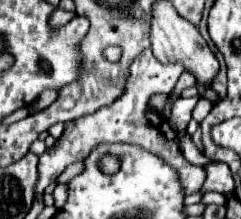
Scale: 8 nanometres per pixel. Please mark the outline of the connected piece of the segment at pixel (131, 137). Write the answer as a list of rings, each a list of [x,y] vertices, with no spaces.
[[[145,49],[143,53],[139,53],[139,57],[131,63],[129,67],[129,75],[125,81],[125,89],[123,95],[111,103],[105,105],[103,109],[99,109],[97,113],[85,115],[79,121],[67,121],[65,123],[65,131],[61,135],[61,139],[55,143],[55,147],[47,149],[41,157],[39,157],[39,181],[35,183],[35,195],[43,195],[45,187],[49,183],[53,183],[61,171],[75,161],[83,161],[91,149],[99,143],[131,143],[131,145],[143,145],[147,151],[163,157],[167,163],[171,163],[181,177],[181,183],[185,187],[185,191],[197,193],[203,187],[203,181],[207,177],[203,167],[195,167],[191,165],[181,149],[179,149],[179,139],[177,133],[169,127],[169,123],[163,123],[165,119],[149,109],[149,97],[155,93],[171,93],[179,75],[183,73],[183,65],[177,63],[169,63],[169,65],[161,65],[161,61],[155,59],[155,55],[151,53],[151,49]]]

